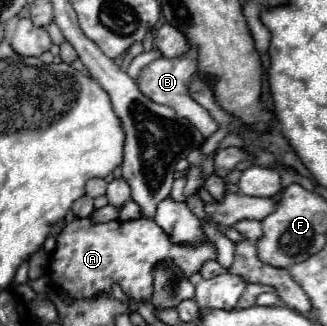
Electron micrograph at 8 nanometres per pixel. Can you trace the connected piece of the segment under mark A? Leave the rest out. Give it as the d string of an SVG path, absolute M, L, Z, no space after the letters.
M87 216L71 220L57 236L57 248L49 260L49 276L53 284L67 292L71 298L87 300L105 296L111 292L113 284L119 284L131 300L149 302L153 296L153 268L159 264L159 260L171 260L177 268L183 270L187 278L191 278L205 262L215 258L217 248L213 240L205 238L205 242L199 246L175 244L151 218L95 224L91 216Z

